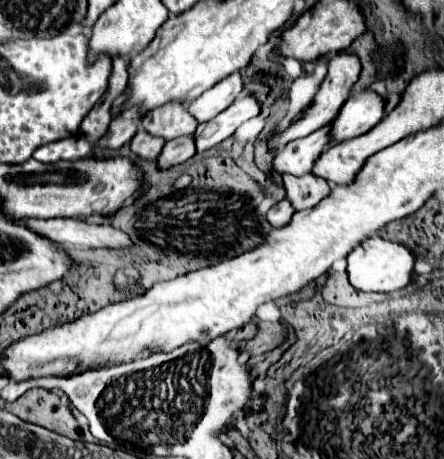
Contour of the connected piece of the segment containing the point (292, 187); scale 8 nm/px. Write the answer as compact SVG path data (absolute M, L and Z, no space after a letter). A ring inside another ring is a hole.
M305 174L301 178L283 176L283 184L285 196L295 210L313 208L319 200L323 200L331 192L329 184L323 178L315 178L313 174Z

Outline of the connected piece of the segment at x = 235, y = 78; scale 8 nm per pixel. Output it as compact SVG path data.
M235 72L229 78L217 82L213 88L205 90L205 94L201 94L199 98L195 98L189 104L187 110L189 110L189 114L197 122L207 122L207 120L215 118L221 110L225 110L227 106L231 106L241 90L243 90L243 82L241 82L239 72Z

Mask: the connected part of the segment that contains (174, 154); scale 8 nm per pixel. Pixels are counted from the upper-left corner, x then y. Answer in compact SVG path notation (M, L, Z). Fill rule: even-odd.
M193 136L169 140L169 142L163 146L163 150L161 150L159 158L157 158L157 168L159 168L159 170L167 170L167 168L171 168L171 166L183 164L183 162L187 162L193 154L195 154Z

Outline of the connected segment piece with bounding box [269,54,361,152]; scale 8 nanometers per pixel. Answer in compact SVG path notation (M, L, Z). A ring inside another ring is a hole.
M353 54L333 56L331 62L329 62L329 74L325 76L325 80L323 80L323 84L319 86L319 92L315 94L315 98L311 100L311 104L303 110L303 114L301 114L301 118L299 118L297 122L291 122L285 130L277 132L277 134L269 140L269 150L271 150L271 152L277 152L277 150L283 148L285 144L289 144L289 142L293 142L293 140L297 140L297 138L309 136L313 130L319 130L321 126L327 126L329 122L333 122L333 118L339 114L339 108L345 104L351 86L357 82L359 70L361 70L361 64L359 64L359 58L357 58L357 56L353 56Z

